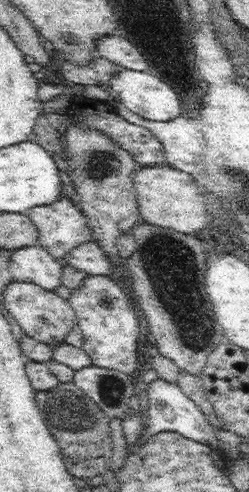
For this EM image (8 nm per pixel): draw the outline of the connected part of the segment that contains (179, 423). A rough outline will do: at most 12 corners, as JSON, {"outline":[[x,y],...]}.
{"outline":[[178,384],[149,385],[145,441],[160,432],[221,452],[217,432]]}

